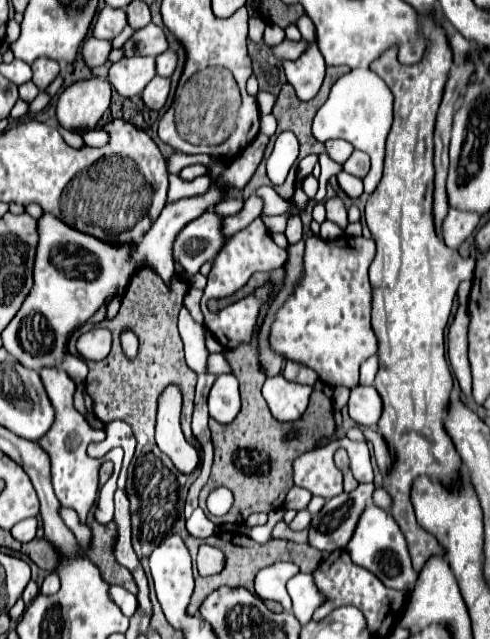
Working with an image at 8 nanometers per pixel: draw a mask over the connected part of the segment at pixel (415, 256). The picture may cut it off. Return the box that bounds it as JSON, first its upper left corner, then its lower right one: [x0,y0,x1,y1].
[365,19,473,571]

